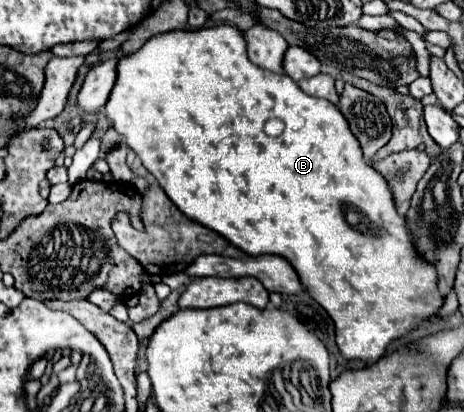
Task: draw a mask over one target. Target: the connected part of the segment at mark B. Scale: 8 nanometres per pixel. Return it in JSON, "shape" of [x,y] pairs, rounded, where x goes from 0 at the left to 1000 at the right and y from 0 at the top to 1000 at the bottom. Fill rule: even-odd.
{"shape":[[[461,61],[435,75],[362,75],[362,80],[345,80],[319,95],[306,119],[254,148],[254,197],[241,216],[241,231],[224,269],[241,308],[259,323],[263,342],[306,386],[306,400],[336,430],[336,439],[358,464],[358,473],[375,488],[375,498],[405,532],[418,532],[422,541],[435,541],[440,551],[453,551],[457,561],[470,561],[478,575],[504,590],[504,600],[513,600],[517,609],[534,619],[573,619],[573,614],[586,619],[591,614],[591,619],[612,624],[634,648],[634,658],[647,672],[647,687],[668,711],[668,721],[685,731],[703,750],[703,760],[716,769],[720,794],[724,794],[724,837],[733,857],[741,862],[741,871],[750,876],[772,871],[789,891],[810,881],[849,823],[888,803],[897,784],[909,784],[944,765],[948,745],[957,740],[957,716],[940,697],[935,643],[909,629],[909,619],[892,600],[892,566],[879,556],[875,527],[853,512],[853,493],[849,493],[849,478],[845,478],[845,464],[832,434],[802,400],[784,391],[776,347],[759,328],[728,260],[703,240],[677,240],[659,231],[621,182],[586,177],[586,172],[573,172],[539,153],[530,133],[530,100],[522,95],[522,80],[504,70],[500,61]],[[586,284],[599,284],[616,299],[612,323],[599,333],[578,333],[569,323],[569,299]]]}

